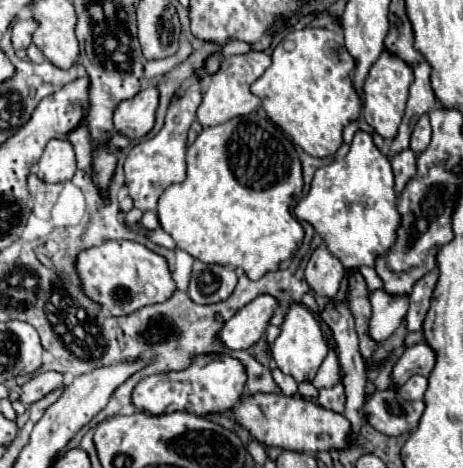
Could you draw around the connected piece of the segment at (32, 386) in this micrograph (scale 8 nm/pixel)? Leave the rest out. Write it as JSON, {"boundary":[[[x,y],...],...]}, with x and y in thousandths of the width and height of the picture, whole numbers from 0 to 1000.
{"boundary":[[[123,793],[84,797],[45,827],[45,861],[54,870],[63,870],[76,857],[84,857],[89,848],[97,848],[102,840],[132,831],[132,827],[136,827],[136,797],[123,797]]]}

